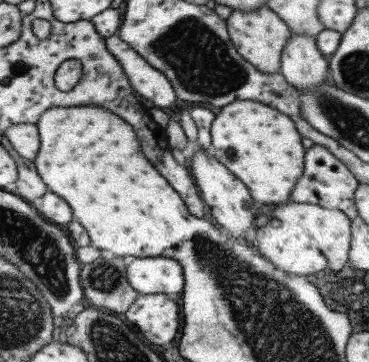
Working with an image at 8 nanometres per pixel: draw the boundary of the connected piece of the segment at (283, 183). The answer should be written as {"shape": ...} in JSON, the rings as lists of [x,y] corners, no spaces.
{"shape":[[[234,102],[222,108],[213,124],[214,155],[252,190],[256,202],[278,205],[291,200],[296,183],[303,176],[307,150],[290,116],[263,102]]]}

